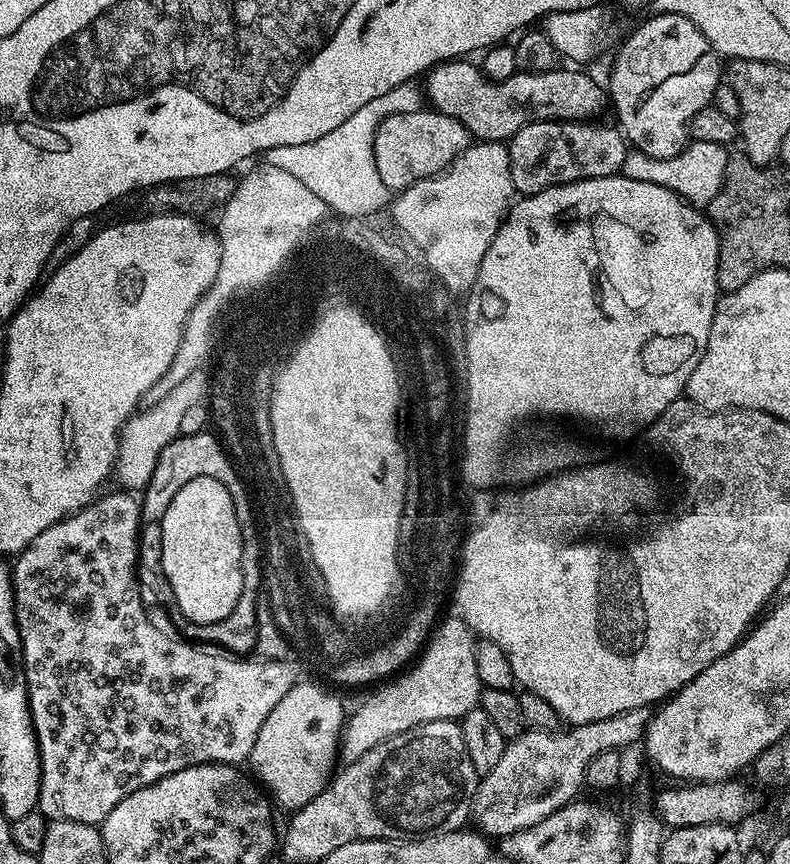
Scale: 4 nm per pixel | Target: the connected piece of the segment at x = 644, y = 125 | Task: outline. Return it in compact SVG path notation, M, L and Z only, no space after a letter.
M656 12L652 14L649 20L644 20L628 37L624 40L624 45L616 52L616 61L612 64L612 77L606 83L606 92L610 97L610 104L616 107L616 120L621 132L624 133L624 139L633 149L645 152L646 155L653 156L656 159L674 158L682 151L686 144L689 143L688 121L691 120L693 114L698 110L709 107L713 103L716 95L716 87L722 82L722 60L716 55L716 51L710 46L710 42L706 42L706 38L702 34L702 30L698 30L698 26L694 26L694 22L687 20L682 14L666 14L665 12Z

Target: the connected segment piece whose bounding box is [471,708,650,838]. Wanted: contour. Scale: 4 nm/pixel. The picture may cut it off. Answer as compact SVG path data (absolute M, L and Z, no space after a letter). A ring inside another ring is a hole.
M635 708L614 714L614 718L602 718L602 722L568 726L559 732L521 732L505 743L494 770L479 777L471 815L474 824L476 820L475 827L485 837L503 838L542 822L542 818L550 818L550 814L581 795L590 761L603 752L625 750L635 740L637 743L648 728L649 719L648 708Z

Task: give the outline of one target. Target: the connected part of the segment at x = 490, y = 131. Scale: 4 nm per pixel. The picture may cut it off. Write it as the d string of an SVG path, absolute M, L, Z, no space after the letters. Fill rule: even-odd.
M461 58L459 60L445 60L443 64L437 64L435 68L431 69L427 73L426 79L423 81L422 88L426 93L426 100L428 100L433 109L437 112L441 112L442 114L446 114L447 116L453 116L454 118L458 118L458 122L462 122L462 126L466 126L466 130L468 131L469 137L475 138L480 142L507 142L511 140L512 135L518 130L522 130L522 126L526 126L527 124L533 124L534 122L538 122L539 120L587 120L589 118L599 117L599 112L603 110L604 104L606 108L606 92L603 87L600 88L595 84L594 81L591 80L590 77L584 73L584 70L578 70L582 72L571 72L568 68L563 68L563 66L557 66L552 69L551 72L522 72L517 71L510 78L506 78L505 80L490 80L487 79L481 71L479 67L476 68L472 64L467 64L469 61L467 59Z

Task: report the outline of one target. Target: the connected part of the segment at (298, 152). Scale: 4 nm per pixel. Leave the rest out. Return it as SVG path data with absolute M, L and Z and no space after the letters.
M409 82L402 86L394 86L394 90L386 90L386 94L366 102L366 106L361 106L355 114L350 114L350 118L346 118L342 126L330 130L330 134L322 134L322 138L314 138L314 142L302 142L302 146L271 148L266 153L266 163L270 166L278 166L278 170L286 170L286 174L298 178L302 186L309 187L311 192L318 194L318 198L322 198L325 209L332 211L333 208L337 212L335 213L337 217L367 218L366 216L371 212L380 212L383 208L385 211L394 196L392 189L388 188L386 182L382 182L382 177L378 175L378 166L374 166L374 134L387 116L419 112L421 108L422 88L419 83Z

